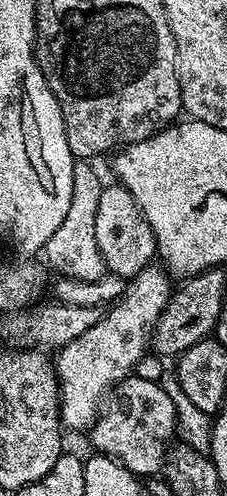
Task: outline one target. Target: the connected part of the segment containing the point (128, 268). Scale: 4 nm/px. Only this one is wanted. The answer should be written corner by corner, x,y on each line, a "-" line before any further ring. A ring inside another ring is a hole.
118,182
108,183
101,194
101,202
97,202
97,250
101,250
101,258
105,262
107,272
112,276
124,278
136,276
141,270
152,267
157,256
155,235
149,222
137,206
133,194
129,194
129,190
125,190

